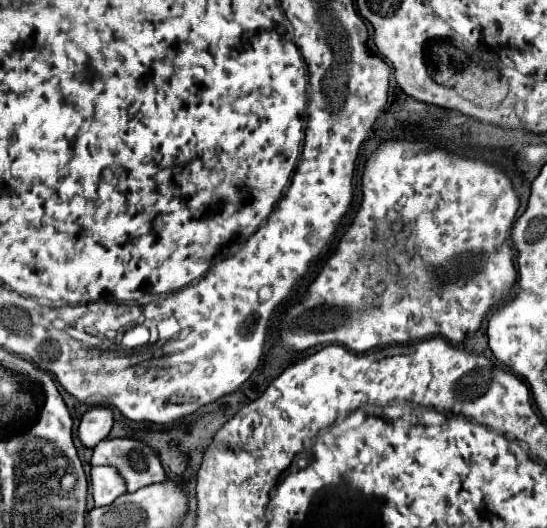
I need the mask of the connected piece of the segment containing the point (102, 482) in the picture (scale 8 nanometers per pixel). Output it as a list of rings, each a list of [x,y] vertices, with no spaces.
[[[92,467],[90,483],[92,483],[94,507],[110,505],[116,497],[126,493],[122,477],[116,475],[116,469],[112,467]]]

